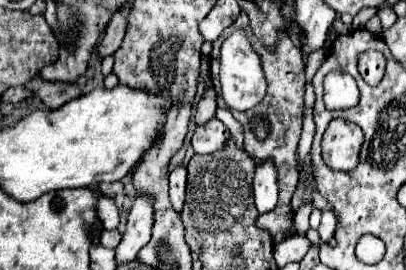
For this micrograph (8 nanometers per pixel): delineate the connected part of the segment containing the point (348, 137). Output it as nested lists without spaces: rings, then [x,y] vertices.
[[[332,119],[322,137],[322,159],[334,171],[352,171],[360,163],[364,133],[356,123]]]

